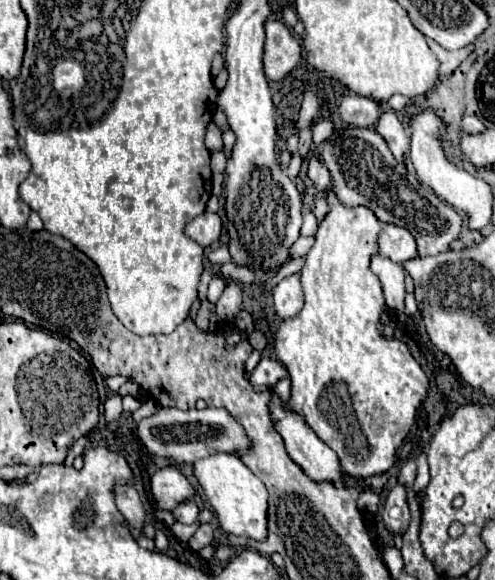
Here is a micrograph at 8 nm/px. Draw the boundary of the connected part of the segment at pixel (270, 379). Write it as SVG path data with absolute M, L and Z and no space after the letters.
M262 357L258 367L250 373L250 383L256 391L268 391L286 375L288 373L280 361L272 361L270 357Z

